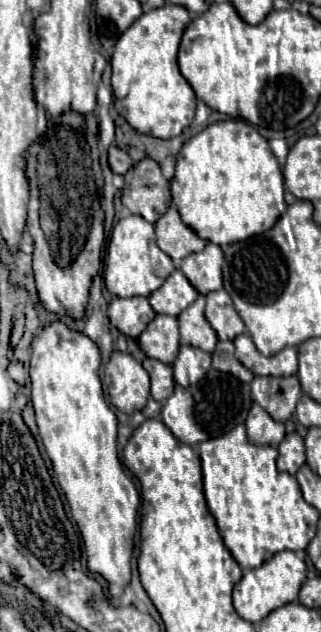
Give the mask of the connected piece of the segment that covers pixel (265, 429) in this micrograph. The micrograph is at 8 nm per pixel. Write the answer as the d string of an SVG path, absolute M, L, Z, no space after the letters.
M254 403L250 407L250 413L246 417L246 431L248 431L248 441L250 443L270 445L270 447L278 447L278 443L286 435L284 425L274 421L258 403Z

